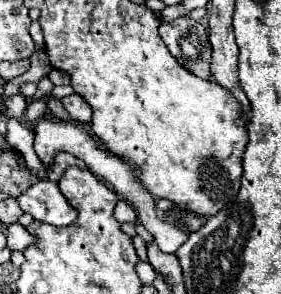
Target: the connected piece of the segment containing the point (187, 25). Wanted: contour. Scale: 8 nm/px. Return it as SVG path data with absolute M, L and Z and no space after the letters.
M176 18L170 24L160 26L160 36L170 54L192 74L210 78L210 42L208 28L198 20Z

